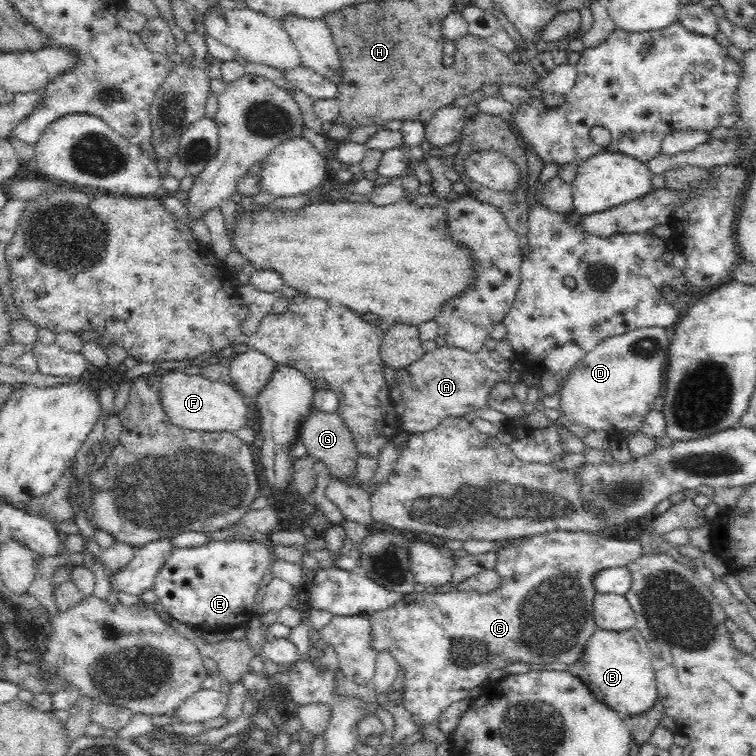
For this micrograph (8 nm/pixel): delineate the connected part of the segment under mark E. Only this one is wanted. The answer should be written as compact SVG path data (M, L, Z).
M255 540L210 541L196 548L175 548L164 559L151 589L174 620L203 632L237 635L254 612L252 604L270 560L268 546Z

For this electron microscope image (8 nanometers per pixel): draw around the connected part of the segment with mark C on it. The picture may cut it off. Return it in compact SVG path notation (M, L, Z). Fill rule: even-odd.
M642 517L618 527L609 526L597 534L558 530L514 540L497 550L494 569L501 576L499 589L486 593L474 589L404 593L394 606L370 614L371 647L377 652L387 650L404 670L401 704L412 715L414 724L437 726L440 714L448 706L470 697L470 690L482 685L490 672L504 669L508 663L542 664L540 668L546 668L552 662L569 666L580 659L584 644L598 627L593 617L595 574L607 568L627 566L642 556L639 538L649 526L646 517Z

